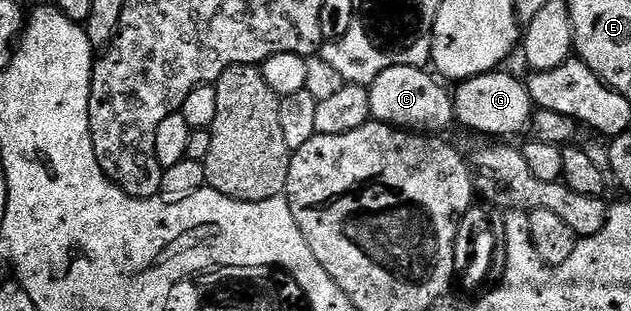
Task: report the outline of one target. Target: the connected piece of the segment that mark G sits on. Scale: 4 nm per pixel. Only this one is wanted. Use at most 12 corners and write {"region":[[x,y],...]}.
{"region":[[504,69],[456,83],[453,116],[501,140],[533,118],[529,87]]}

